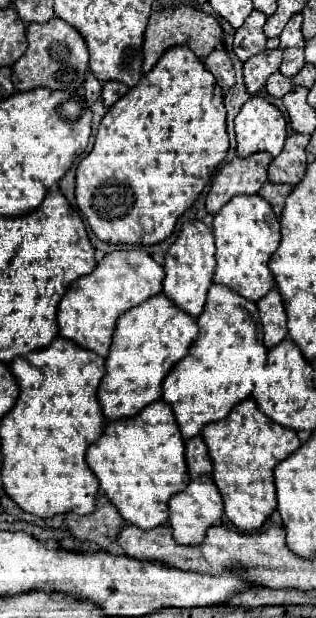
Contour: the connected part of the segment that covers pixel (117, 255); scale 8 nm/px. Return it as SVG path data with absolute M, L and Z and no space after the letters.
M113 250L105 254L105 258L97 262L95 270L87 276L77 278L65 292L63 300L59 302L57 308L59 334L105 358L111 346L115 320L129 308L159 294L163 276L165 276L163 266L159 266L143 250Z

